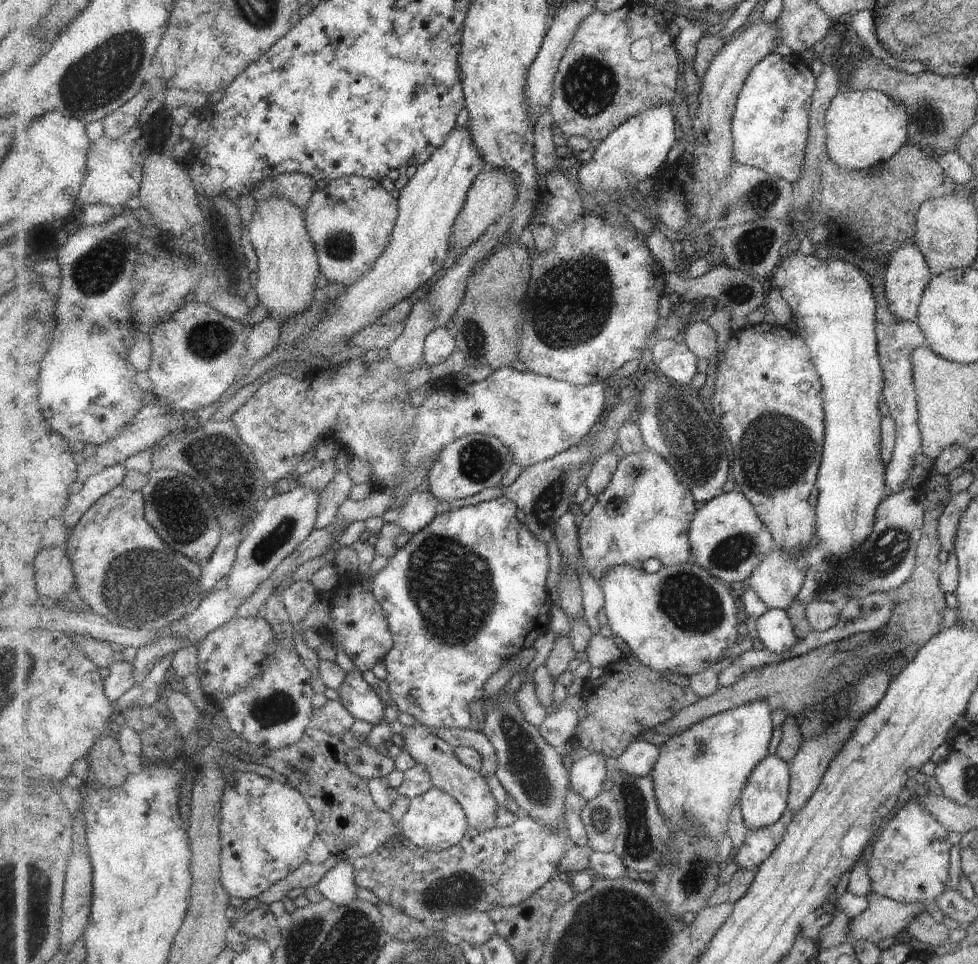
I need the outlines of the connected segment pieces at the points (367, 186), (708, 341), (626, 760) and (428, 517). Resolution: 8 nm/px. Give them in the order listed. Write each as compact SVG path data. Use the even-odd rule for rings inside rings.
M359 176L331 179L323 190L316 190L304 212L307 229L318 253L322 274L328 281L353 286L375 266L391 243L400 216L398 200L379 182Z
M692 322L684 331L683 342L698 358L713 361L718 355L717 332L707 322Z
M645 740L633 741L628 750L617 761L619 772L631 776L650 776L655 770L662 754L661 746Z
M424 487L420 493L410 497L401 510L401 518L395 520L397 527L403 534L419 533L425 529L437 516L437 504L439 500Z

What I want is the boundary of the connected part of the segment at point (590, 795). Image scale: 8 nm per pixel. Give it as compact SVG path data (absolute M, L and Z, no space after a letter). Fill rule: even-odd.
M592 752L574 763L569 780L572 788L587 802L603 793L607 777L607 762L604 753Z

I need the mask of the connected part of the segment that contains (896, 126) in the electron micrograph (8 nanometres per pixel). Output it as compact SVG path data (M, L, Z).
M842 89L824 111L825 154L843 170L863 171L889 160L907 141L906 110L880 91Z

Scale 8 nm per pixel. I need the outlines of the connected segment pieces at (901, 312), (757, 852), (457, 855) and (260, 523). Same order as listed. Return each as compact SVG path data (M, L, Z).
M912 241L901 242L899 248L889 252L887 257L887 266L885 265L885 276L883 276L883 296L886 301L886 310L891 312L891 316L899 322L916 323L917 308L925 286L934 276L929 272L925 258L921 256L921 250L917 244Z
M787 808L779 822L775 822L767 828L750 830L747 838L743 840L743 844L736 848L737 854L734 857L734 862L738 869L745 868L747 870L749 868L755 871L759 869L759 866L773 854L773 850L783 842L793 816L791 808Z
M521 814L516 822L506 828L481 831L479 828L469 826L465 838L463 838L459 844L443 851L433 851L430 849L420 848L403 834L396 836L389 840L387 844L381 845L380 848L375 850L375 852L371 855L357 857L353 860L355 870L354 878L357 887L370 890L378 899L383 900L383 902L387 902L387 904L393 906L393 908L397 908L397 910L405 912L405 914L415 918L416 920L435 920L435 922L439 925L442 925L443 920L453 914L461 916L463 912L475 912L475 910L481 910L481 912L489 913L489 910L493 910L493 908L497 908L497 906L516 906L521 904L521 902L524 902L527 898L534 896L535 892L538 892L541 888L543 888L543 886L547 885L547 882L556 878L556 875L559 873L559 864L561 864L561 860L563 860L565 852L567 852L571 846L574 845L569 839L567 828L565 828L565 830L563 830L563 828L561 828L561 830L547 828L547 824L541 824L541 822L539 822L539 820L535 820L534 817Z
M300 483L289 492L269 495L263 503L259 518L255 520L255 526L245 534L239 546L237 560L228 576L229 586L209 594L199 606L190 610L187 618L176 621L169 628L189 642L199 642L230 622L233 616L237 616L239 606L251 598L260 588L261 582L265 582L277 570L277 566L293 554L297 546L305 542L311 531L315 530L315 522L319 516L319 498L321 492L315 492Z

